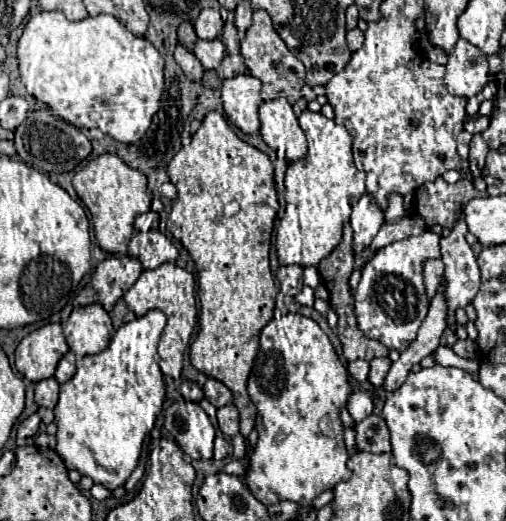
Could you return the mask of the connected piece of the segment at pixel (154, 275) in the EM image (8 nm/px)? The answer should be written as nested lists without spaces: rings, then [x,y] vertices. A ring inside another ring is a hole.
[[[166,262],[154,270],[144,270],[140,278],[130,286],[130,290],[124,294],[124,302],[136,316],[144,316],[148,310],[158,308],[162,310],[167,317],[166,328],[160,336],[160,354],[159,366],[165,376],[173,379],[180,379],[184,352],[190,344],[192,330],[196,326],[196,300],[194,300],[194,276],[180,266]]]

